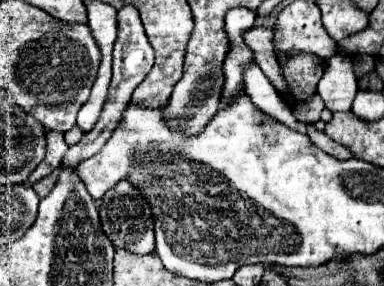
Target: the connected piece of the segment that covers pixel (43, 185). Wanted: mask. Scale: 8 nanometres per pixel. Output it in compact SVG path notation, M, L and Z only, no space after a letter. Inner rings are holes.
M50 174L50 176L42 178L42 180L38 180L38 184L32 184L32 188L38 192L38 196L40 196L40 198L44 198L44 196L52 190L54 182L56 182L56 178L54 178L54 174Z

